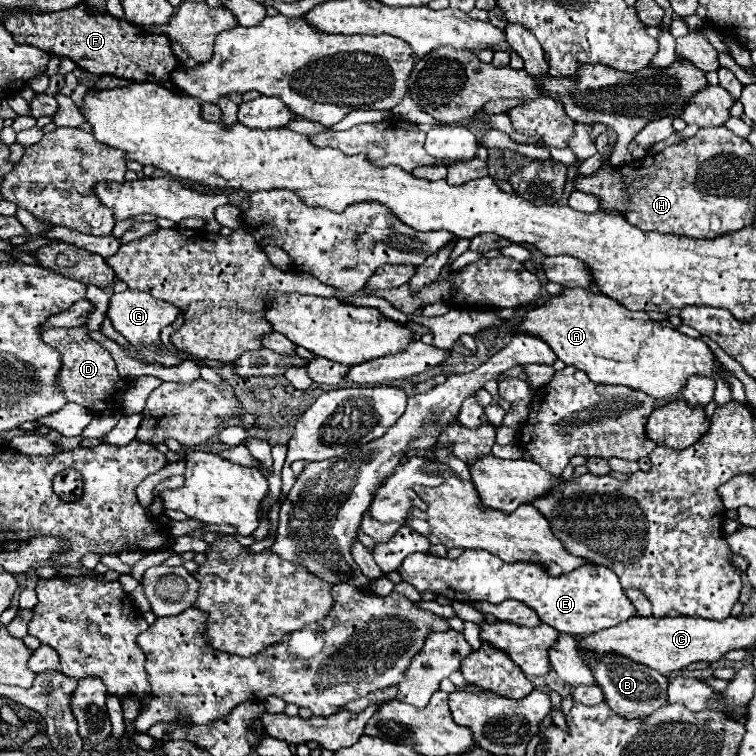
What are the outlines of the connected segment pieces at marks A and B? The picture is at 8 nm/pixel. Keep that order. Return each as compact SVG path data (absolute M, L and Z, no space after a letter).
M562 289L558 295L552 295L544 305L528 309L516 331L540 337L550 345L556 357L564 361L564 365L578 367L594 383L626 385L632 389L640 389L654 399L676 399L690 375L714 377L712 375L714 353L702 339L690 339L672 327L652 321L648 313L628 311L618 301L606 295L598 295L590 289Z
M608 655L608 657L600 659L600 663L592 661L592 673L594 673L596 683L602 687L608 705L626 719L646 717L668 703L668 699L666 699L668 677L664 677L662 673L654 673L652 669L646 669L644 665L636 665L634 661L628 661L626 657Z

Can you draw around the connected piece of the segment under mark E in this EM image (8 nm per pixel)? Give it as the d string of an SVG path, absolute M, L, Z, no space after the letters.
M468 549L456 559L436 557L430 553L412 553L400 565L400 575L404 581L414 585L420 593L438 593L452 601L488 601L502 603L506 599L516 599L532 607L542 623L554 627L560 633L570 633L574 637L586 637L590 633L614 627L628 617L636 615L630 605L616 573L604 565L586 563L572 573L560 577L548 575L548 571L534 561L514 561L506 563L488 551Z

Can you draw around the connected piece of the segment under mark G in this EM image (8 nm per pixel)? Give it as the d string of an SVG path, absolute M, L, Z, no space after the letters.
M126 289L122 293L114 293L110 297L110 307L108 307L108 319L112 321L114 329L124 335L128 339L128 343L140 347L140 345L154 345L154 343L160 343L160 331L174 323L174 319L178 317L178 309L172 307L170 303L164 303L156 297L152 297L150 293L144 293L144 291L132 291L132 289Z

